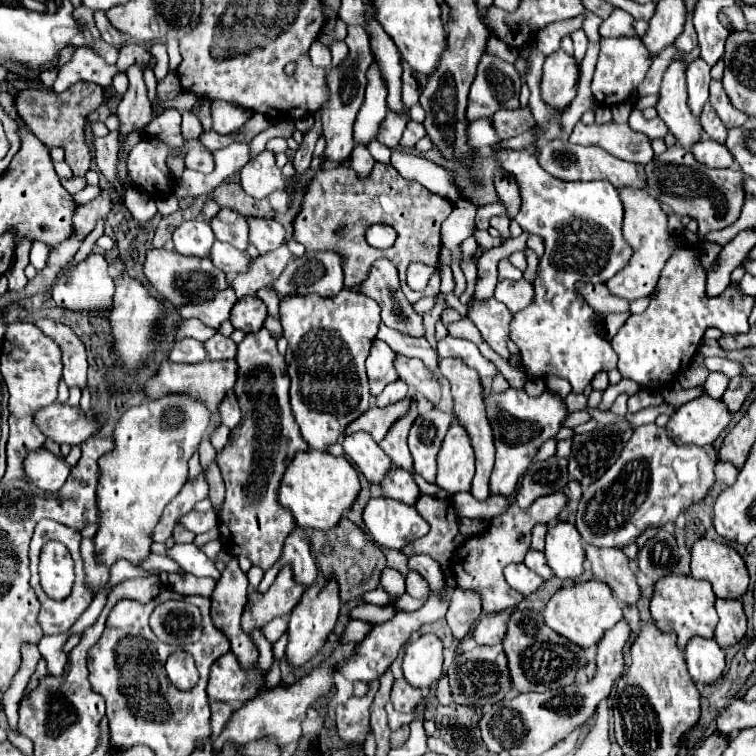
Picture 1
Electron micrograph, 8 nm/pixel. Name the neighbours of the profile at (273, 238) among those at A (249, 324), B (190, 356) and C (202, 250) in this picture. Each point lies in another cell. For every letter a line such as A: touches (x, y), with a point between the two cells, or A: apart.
A: apart
B: apart
C: apart

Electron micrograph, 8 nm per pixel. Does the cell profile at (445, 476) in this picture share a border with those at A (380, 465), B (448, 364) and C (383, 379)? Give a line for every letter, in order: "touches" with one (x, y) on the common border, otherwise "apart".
A: apart
B: touches (473, 452)
C: apart

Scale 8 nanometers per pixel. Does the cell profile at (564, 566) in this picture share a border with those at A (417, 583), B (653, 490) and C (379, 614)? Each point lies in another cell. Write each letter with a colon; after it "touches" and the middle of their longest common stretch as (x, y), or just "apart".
A: apart
B: touches (579, 534)
C: apart

